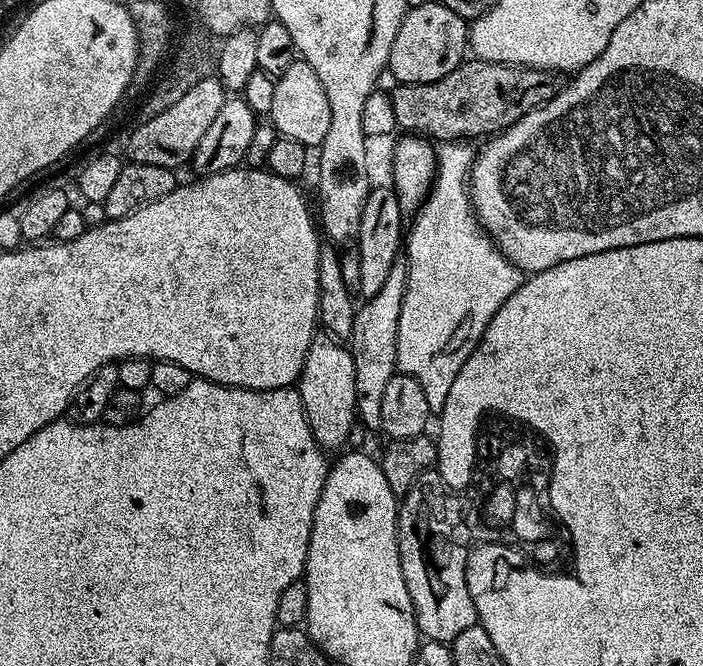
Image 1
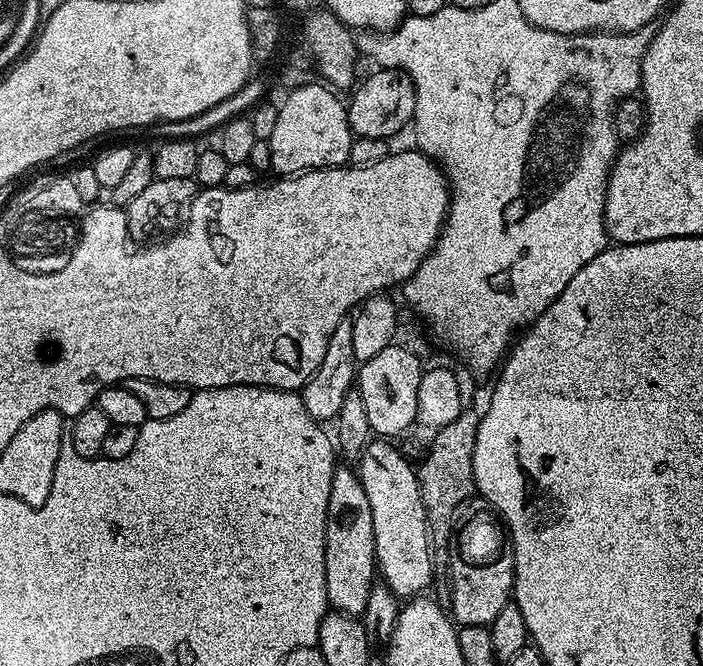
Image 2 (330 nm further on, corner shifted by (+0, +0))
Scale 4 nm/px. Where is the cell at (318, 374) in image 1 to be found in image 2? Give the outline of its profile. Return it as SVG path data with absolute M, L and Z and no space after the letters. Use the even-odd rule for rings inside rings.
M348 466L337 467L334 478L330 482L330 502L326 518L326 534L324 535L324 553L326 554L326 594L329 605L335 611L346 616L360 618L366 610L366 602L370 595L373 580L377 577L376 543L374 542L374 517L370 514L370 501L366 498L366 490L362 490L362 482L355 471Z

